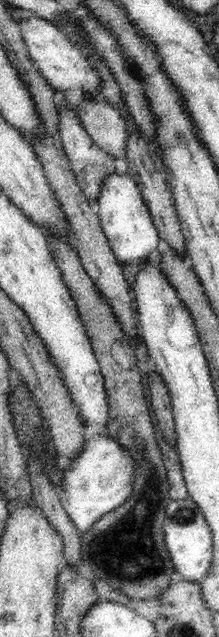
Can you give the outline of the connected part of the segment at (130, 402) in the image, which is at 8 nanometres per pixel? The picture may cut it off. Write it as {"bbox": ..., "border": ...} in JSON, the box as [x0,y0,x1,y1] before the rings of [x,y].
{"bbox":[46,231,176,600],"border":[[[46,231],[49,242],[50,254],[58,264],[66,286],[69,288],[71,297],[76,303],[83,326],[87,330],[87,336],[92,345],[92,350],[100,365],[104,387],[106,387],[107,400],[107,424],[105,433],[134,457],[135,478],[134,490],[130,492],[126,502],[120,504],[116,510],[102,515],[87,531],[81,536],[81,560],[90,566],[90,570],[98,578],[101,578],[112,588],[117,588],[126,593],[128,598],[140,600],[153,600],[160,598],[168,589],[168,578],[176,572],[174,563],[170,558],[164,540],[163,524],[166,518],[166,507],[171,501],[169,497],[169,482],[167,481],[168,471],[164,466],[162,453],[154,434],[154,426],[150,421],[150,410],[148,409],[149,399],[146,397],[147,388],[145,378],[142,376],[137,365],[137,358],[132,348],[127,347],[128,341],[125,333],[121,330],[117,317],[111,311],[109,301],[101,296],[95,282],[86,274],[80,256],[72,241],[62,236],[61,232]]]}

